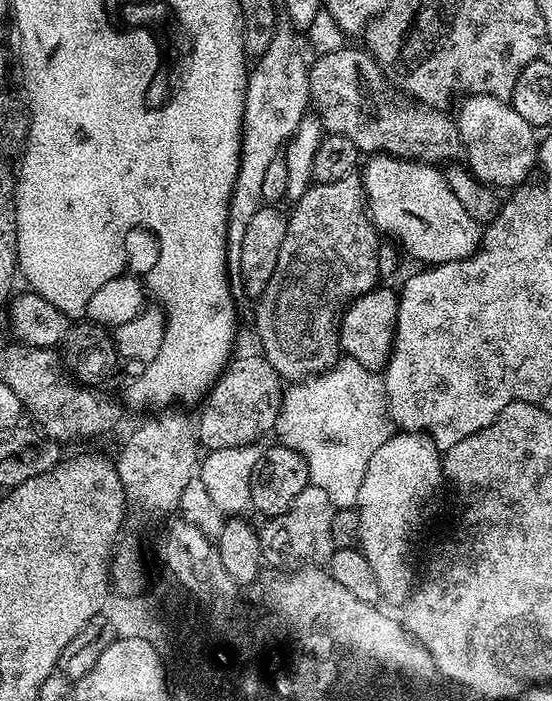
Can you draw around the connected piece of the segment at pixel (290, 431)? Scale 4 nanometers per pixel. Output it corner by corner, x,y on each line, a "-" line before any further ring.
349,356
337,359
331,368
317,376
293,383
280,403
274,429
279,443
302,454
311,487
326,490
336,508
355,505
368,459
389,435
383,379

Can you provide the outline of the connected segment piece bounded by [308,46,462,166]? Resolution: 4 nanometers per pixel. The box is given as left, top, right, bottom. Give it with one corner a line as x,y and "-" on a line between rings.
345,46
315,59
308,70
311,103
320,107
318,116
329,133
345,135
364,154
381,152
437,166
455,161
461,155
455,119
451,115
443,116
439,107
413,102
397,94
367,51

